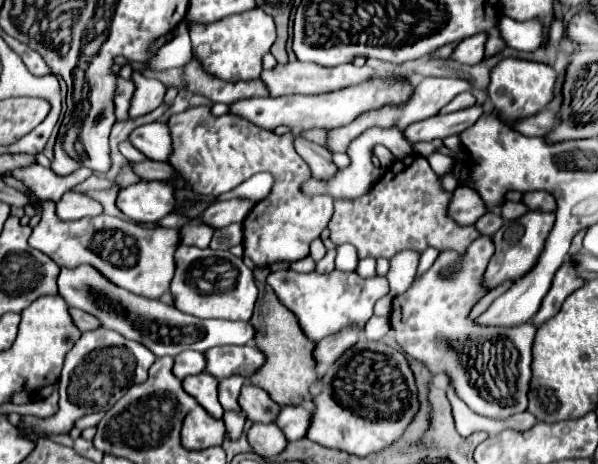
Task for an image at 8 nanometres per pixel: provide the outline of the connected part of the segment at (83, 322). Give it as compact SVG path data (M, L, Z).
M68 309L70 311L70 317L74 321L74 325L80 329L80 331L88 331L88 329L96 329L100 323L96 321L96 317L80 311L80 309Z

